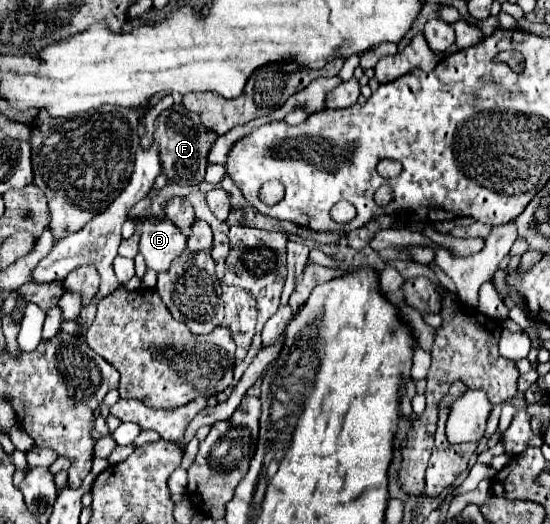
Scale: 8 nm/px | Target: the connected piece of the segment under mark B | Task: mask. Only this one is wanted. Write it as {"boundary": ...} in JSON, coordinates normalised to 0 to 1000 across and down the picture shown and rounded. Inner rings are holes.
{"boundary":[[[256,412],[245,427],[253,439],[253,481],[267,511],[300,519],[311,496],[336,477],[340,450],[311,420],[289,412]]]}

